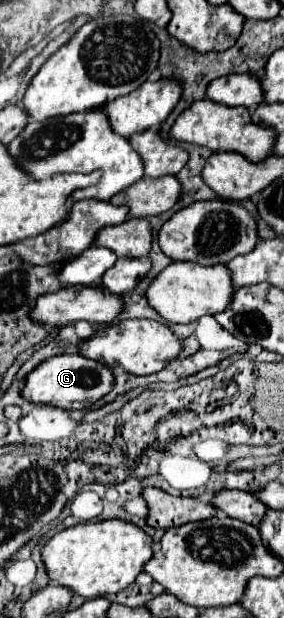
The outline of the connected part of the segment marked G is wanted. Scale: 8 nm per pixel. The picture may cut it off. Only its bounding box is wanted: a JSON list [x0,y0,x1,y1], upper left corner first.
[20,354,114,410]

